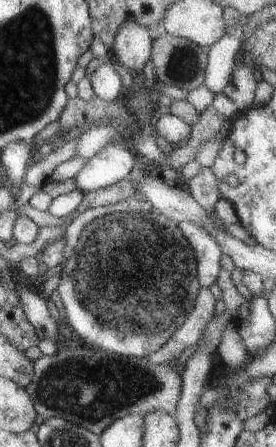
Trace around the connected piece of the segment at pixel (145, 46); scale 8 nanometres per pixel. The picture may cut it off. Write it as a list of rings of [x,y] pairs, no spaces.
[[[126,20],[115,34],[113,49],[119,62],[130,70],[140,70],[151,59],[153,38],[147,26]]]

